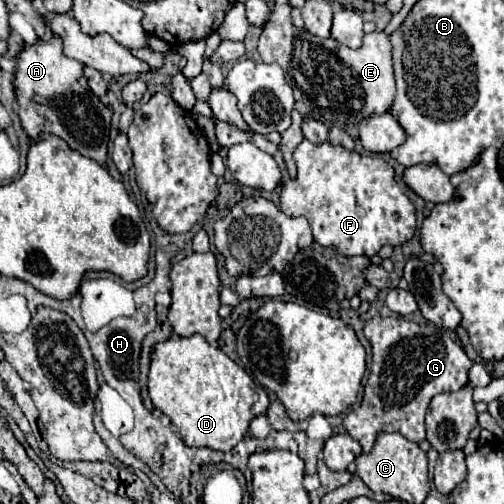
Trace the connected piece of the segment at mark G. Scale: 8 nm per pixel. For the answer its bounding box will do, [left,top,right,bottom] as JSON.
[344,315,472,453]

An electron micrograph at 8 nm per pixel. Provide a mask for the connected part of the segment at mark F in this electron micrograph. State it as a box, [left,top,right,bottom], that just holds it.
[280,139,414,257]

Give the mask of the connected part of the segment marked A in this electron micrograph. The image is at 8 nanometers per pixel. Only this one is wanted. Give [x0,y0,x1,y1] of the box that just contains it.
[14,35,112,165]

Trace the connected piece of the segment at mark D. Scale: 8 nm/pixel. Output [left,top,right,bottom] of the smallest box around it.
[148,335,268,451]

